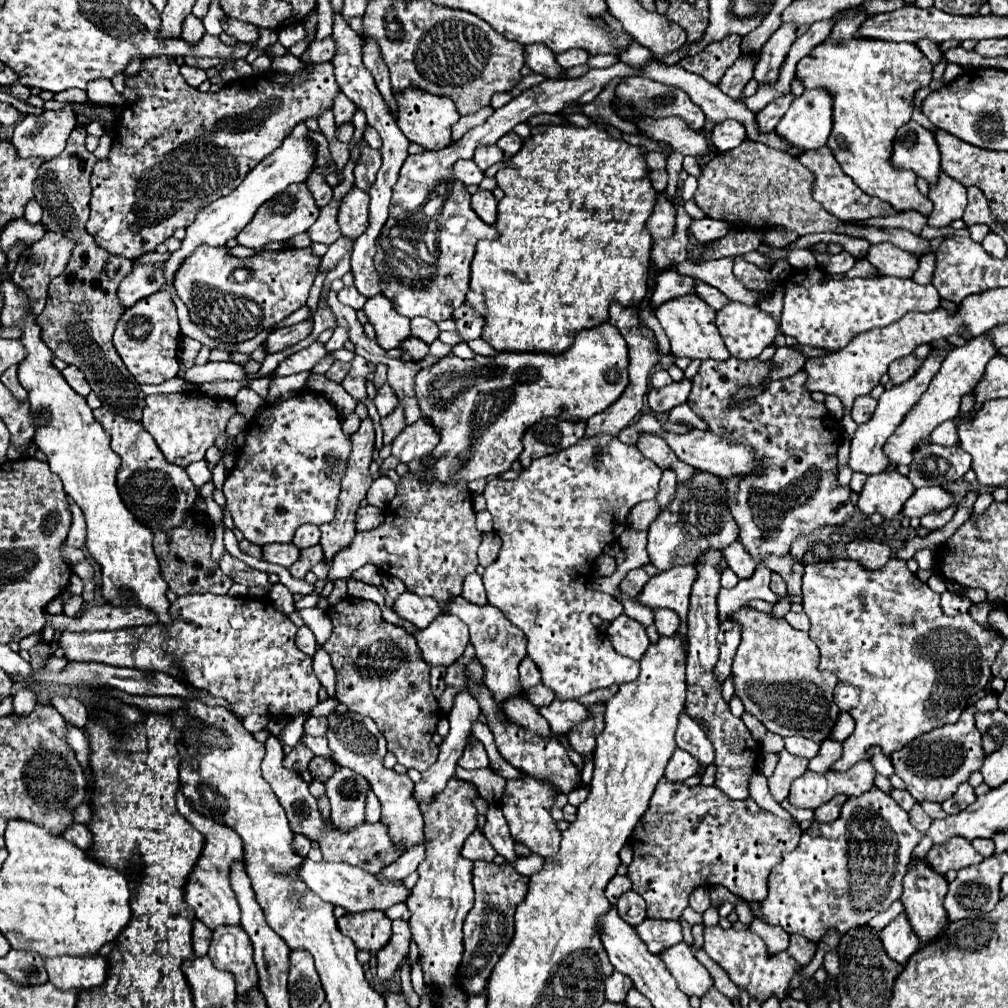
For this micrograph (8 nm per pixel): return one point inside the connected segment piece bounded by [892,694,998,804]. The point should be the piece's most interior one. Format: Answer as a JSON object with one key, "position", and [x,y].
{"position":[934,765]}

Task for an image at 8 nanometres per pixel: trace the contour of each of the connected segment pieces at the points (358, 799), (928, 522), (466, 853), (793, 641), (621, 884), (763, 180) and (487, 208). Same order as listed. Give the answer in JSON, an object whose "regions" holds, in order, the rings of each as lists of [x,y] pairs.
{"regions":[[[[336,768],[326,782],[328,800],[332,806],[332,824],[340,830],[352,830],[364,822],[364,798],[368,780],[350,768]]],[[[956,506],[946,508],[946,510],[942,510],[942,512],[926,514],[920,522],[922,522],[922,528],[926,528],[926,530],[938,530],[938,528],[946,526],[946,524],[952,520],[952,516],[954,516],[954,514],[956,514]]],[[[476,830],[464,842],[462,856],[468,860],[488,860],[490,862],[490,860],[494,860],[496,850],[492,848],[492,844],[488,844],[488,838],[480,830]]],[[[742,608],[732,614],[742,624],[742,642],[732,662],[736,694],[744,702],[746,712],[754,714],[768,732],[778,736],[804,736],[822,742],[830,736],[838,716],[832,702],[832,690],[838,678],[830,672],[818,670],[818,648],[808,632],[792,628],[784,618]]],[[[616,874],[616,876],[610,880],[608,888],[606,888],[606,898],[608,898],[612,904],[616,904],[616,900],[618,900],[626,890],[630,890],[630,878]]],[[[744,140],[738,148],[730,152],[716,154],[702,170],[698,178],[698,190],[694,202],[700,206],[706,216],[716,220],[732,220],[736,224],[752,224],[762,228],[764,224],[780,224],[788,232],[798,232],[800,236],[810,232],[842,232],[858,238],[866,238],[870,244],[890,242],[910,254],[922,256],[930,252],[930,240],[912,234],[910,230],[900,228],[860,228],[844,226],[844,222],[830,216],[820,204],[812,198],[814,176],[804,168],[798,158],[788,156],[786,152],[768,148],[762,142]]],[[[478,188],[478,192],[472,194],[472,208],[486,224],[494,224],[496,222],[496,204],[498,202],[492,196],[490,190]]]]}

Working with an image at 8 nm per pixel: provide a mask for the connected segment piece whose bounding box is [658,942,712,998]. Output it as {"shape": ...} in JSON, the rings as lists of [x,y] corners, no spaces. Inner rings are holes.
{"shape":[[[680,942],[672,948],[666,948],[664,952],[660,952],[658,956],[668,972],[676,978],[680,990],[686,996],[698,996],[702,998],[706,994],[706,990],[712,986],[712,976],[710,972],[694,958],[694,954],[690,952],[690,948]]]}

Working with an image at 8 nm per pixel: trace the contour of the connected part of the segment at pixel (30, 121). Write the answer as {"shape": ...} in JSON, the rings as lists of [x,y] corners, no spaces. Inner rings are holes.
{"shape":[[[70,106],[56,112],[46,110],[40,114],[28,114],[16,124],[12,144],[20,158],[38,156],[42,160],[50,160],[64,150],[74,124],[76,114]]]}

